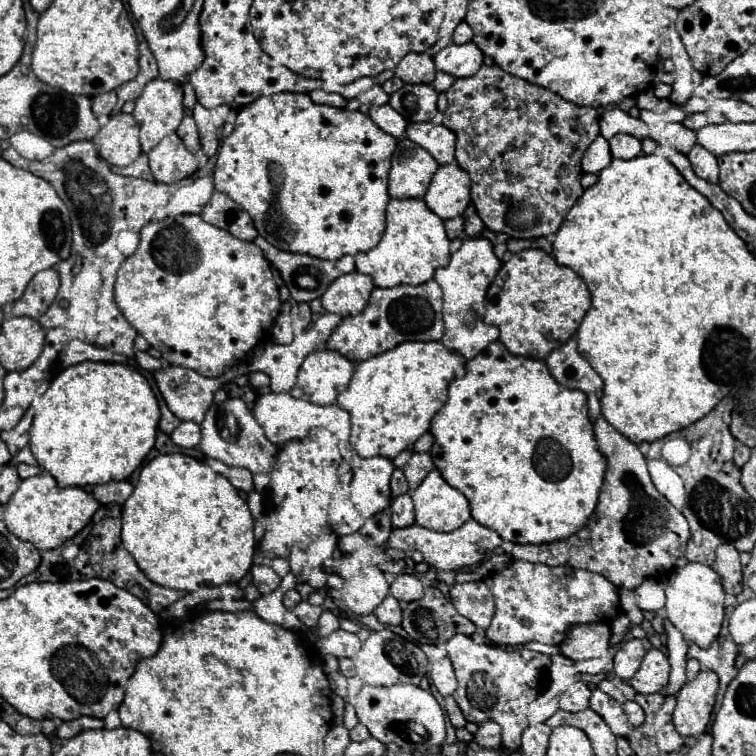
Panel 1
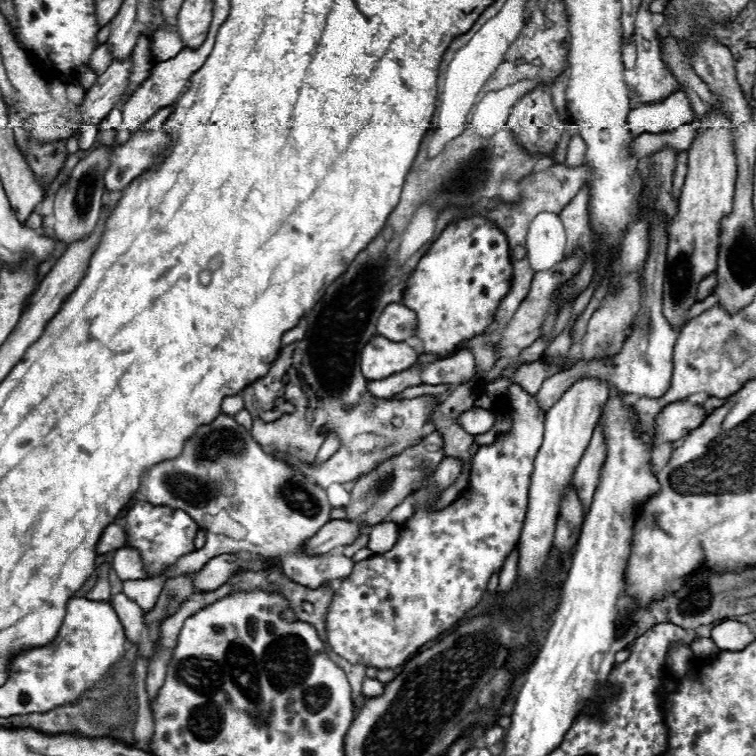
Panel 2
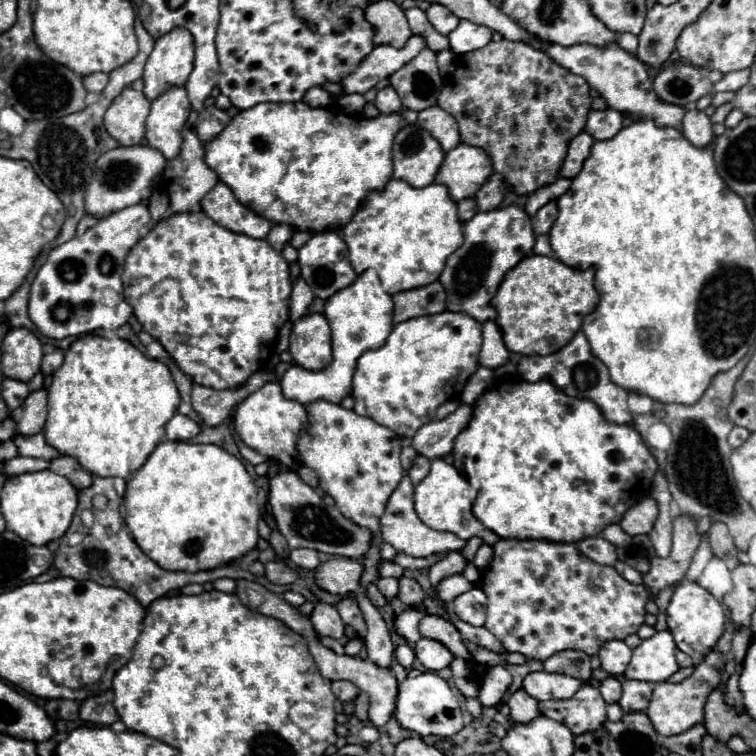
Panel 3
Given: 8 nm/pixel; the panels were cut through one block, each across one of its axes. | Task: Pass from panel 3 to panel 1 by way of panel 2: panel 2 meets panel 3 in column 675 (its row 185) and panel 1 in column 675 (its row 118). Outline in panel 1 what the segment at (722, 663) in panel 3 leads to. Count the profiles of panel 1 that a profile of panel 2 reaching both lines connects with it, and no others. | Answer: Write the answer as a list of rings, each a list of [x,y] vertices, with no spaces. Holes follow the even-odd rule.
[[[702,670],[678,692],[674,724],[682,736],[700,736],[710,723],[716,702],[719,678],[712,670]]]

